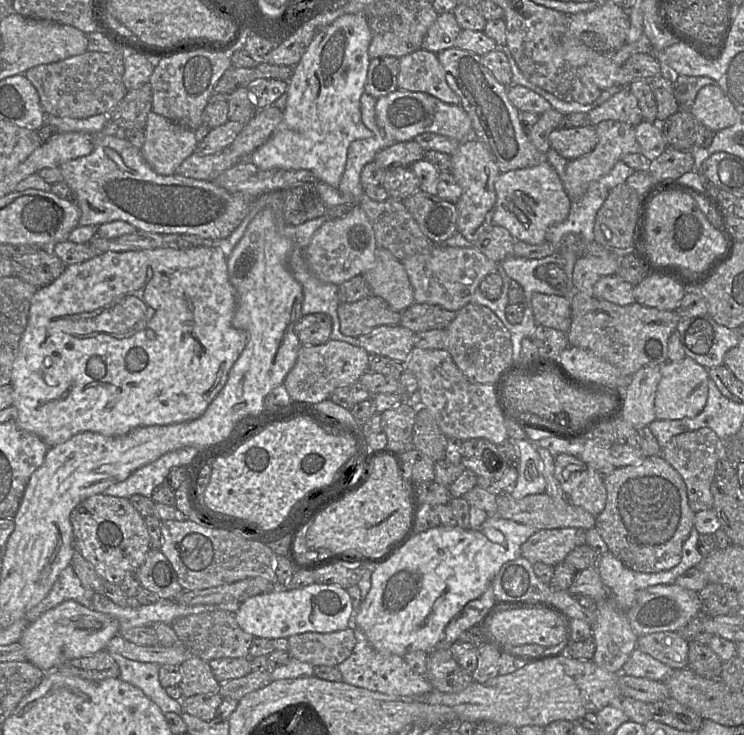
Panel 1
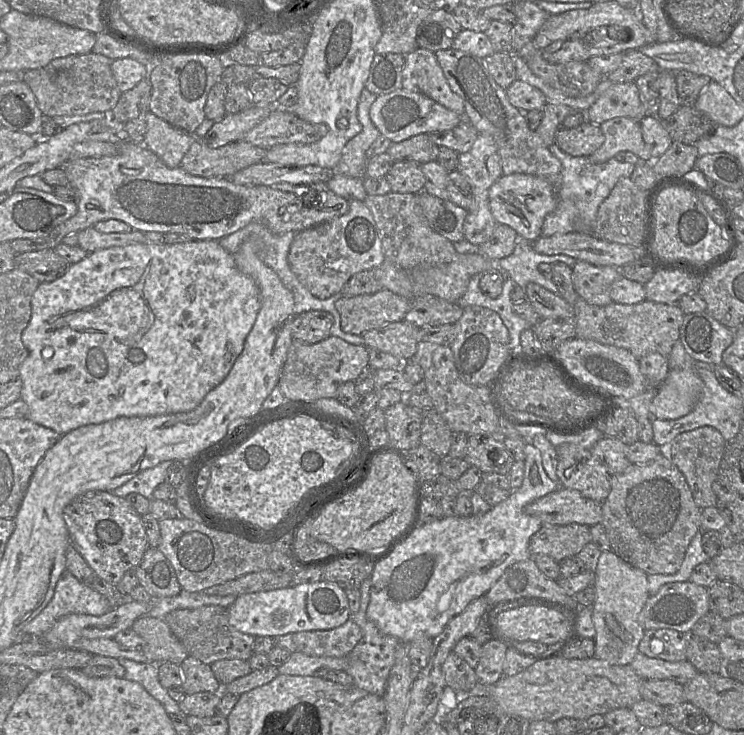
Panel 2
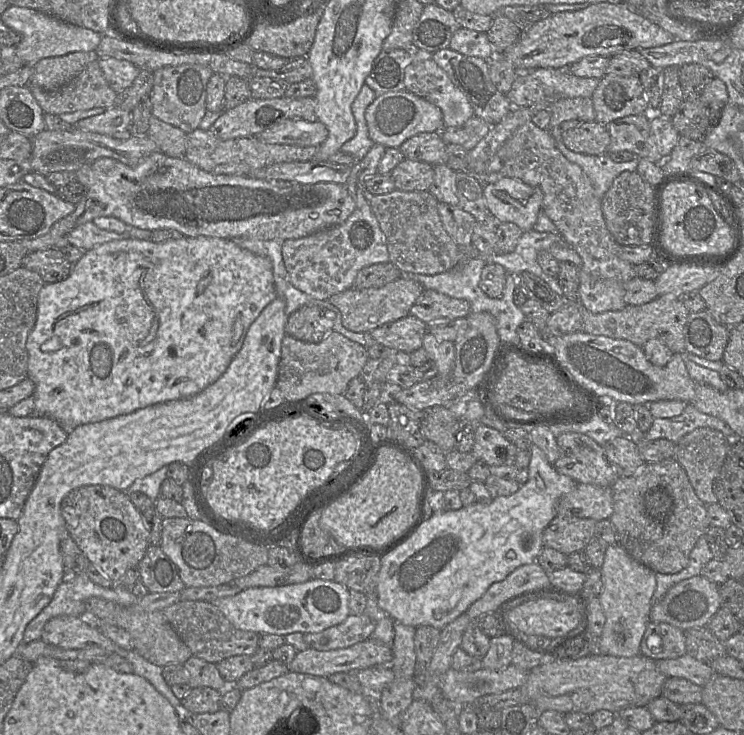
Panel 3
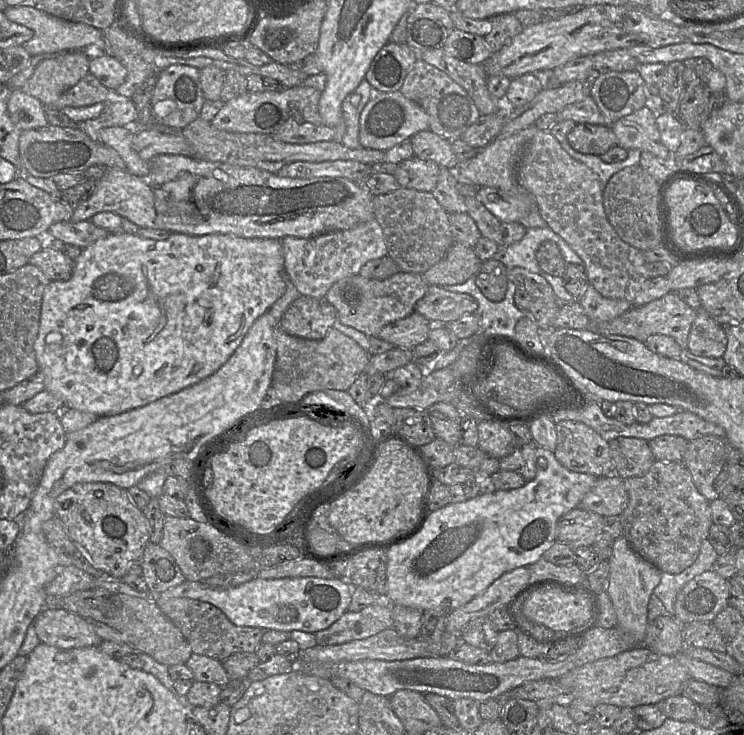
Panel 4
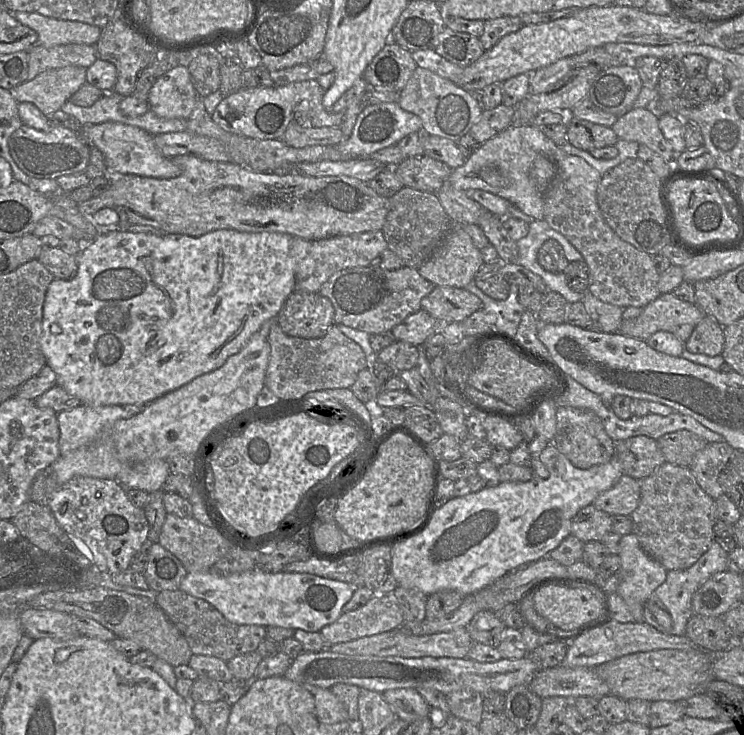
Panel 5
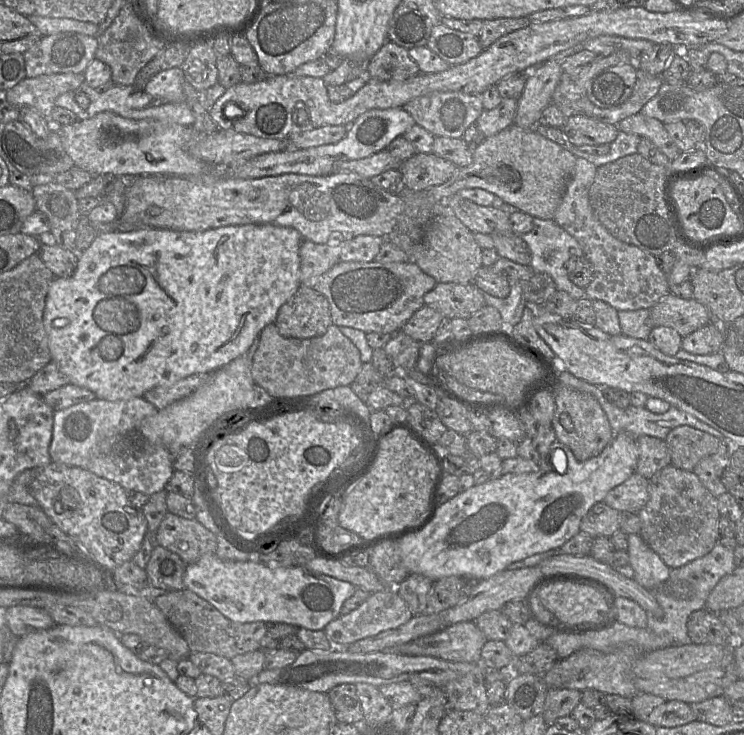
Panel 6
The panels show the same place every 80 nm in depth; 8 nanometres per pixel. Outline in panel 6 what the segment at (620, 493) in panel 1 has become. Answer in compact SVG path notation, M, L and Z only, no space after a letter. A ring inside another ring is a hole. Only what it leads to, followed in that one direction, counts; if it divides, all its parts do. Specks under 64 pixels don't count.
M668 465L649 479L649 500L638 512L640 536L670 568L679 568L708 554L719 541L718 501L693 471Z

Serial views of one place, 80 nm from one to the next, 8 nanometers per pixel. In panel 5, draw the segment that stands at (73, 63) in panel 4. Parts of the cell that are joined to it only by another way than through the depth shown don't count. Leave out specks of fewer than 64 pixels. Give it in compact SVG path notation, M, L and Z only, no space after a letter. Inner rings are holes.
M75 65L48 69L9 91L18 103L30 102L49 117L86 83L86 70Z

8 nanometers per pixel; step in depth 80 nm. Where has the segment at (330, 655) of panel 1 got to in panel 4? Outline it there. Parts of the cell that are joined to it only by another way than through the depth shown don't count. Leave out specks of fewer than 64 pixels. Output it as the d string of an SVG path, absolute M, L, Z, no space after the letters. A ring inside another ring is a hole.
M373 603L359 612L345 612L329 628L315 633L317 645L331 646L362 640L393 628L392 611Z

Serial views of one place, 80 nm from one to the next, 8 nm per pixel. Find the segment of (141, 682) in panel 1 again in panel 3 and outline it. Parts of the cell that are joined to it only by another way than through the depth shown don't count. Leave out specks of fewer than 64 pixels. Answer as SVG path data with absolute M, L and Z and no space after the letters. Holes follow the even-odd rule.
M117 649L119 656L124 657L132 666L133 673L145 678L149 681L158 692L160 692L174 707L178 717L179 715L192 715L183 705L180 699L178 699L172 692L171 687L165 682L162 675L162 668L154 665L134 649L125 650Z

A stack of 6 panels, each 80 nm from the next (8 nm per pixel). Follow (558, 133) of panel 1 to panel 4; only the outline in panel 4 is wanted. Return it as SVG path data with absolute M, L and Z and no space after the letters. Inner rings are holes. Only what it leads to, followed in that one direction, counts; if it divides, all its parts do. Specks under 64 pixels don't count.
M577 123L568 133L567 142L579 153L600 156L617 145L617 138L608 125Z

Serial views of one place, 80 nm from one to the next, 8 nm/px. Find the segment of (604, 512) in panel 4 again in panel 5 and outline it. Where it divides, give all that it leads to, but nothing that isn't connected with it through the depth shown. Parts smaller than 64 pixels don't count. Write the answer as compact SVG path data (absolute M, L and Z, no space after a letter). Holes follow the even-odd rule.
M622 475L610 489L602 492L593 505L609 515L630 516L640 502L640 481Z

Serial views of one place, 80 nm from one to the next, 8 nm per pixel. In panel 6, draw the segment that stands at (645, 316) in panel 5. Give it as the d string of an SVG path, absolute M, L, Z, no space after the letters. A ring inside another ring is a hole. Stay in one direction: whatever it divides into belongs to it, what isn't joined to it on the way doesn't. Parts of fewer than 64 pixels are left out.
M670 292L663 296L649 311L651 327L670 327L682 337L713 321L706 306L694 298L682 299Z

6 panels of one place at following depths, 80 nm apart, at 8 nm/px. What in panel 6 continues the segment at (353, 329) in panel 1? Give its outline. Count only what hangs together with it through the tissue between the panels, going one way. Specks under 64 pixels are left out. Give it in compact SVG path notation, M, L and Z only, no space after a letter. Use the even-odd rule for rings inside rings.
M413 261L381 263L372 262L340 262L317 278L314 289L323 294L330 306L332 324L350 327L369 334L395 334L401 330L413 314L424 304L424 295L437 284L436 280L424 273Z

